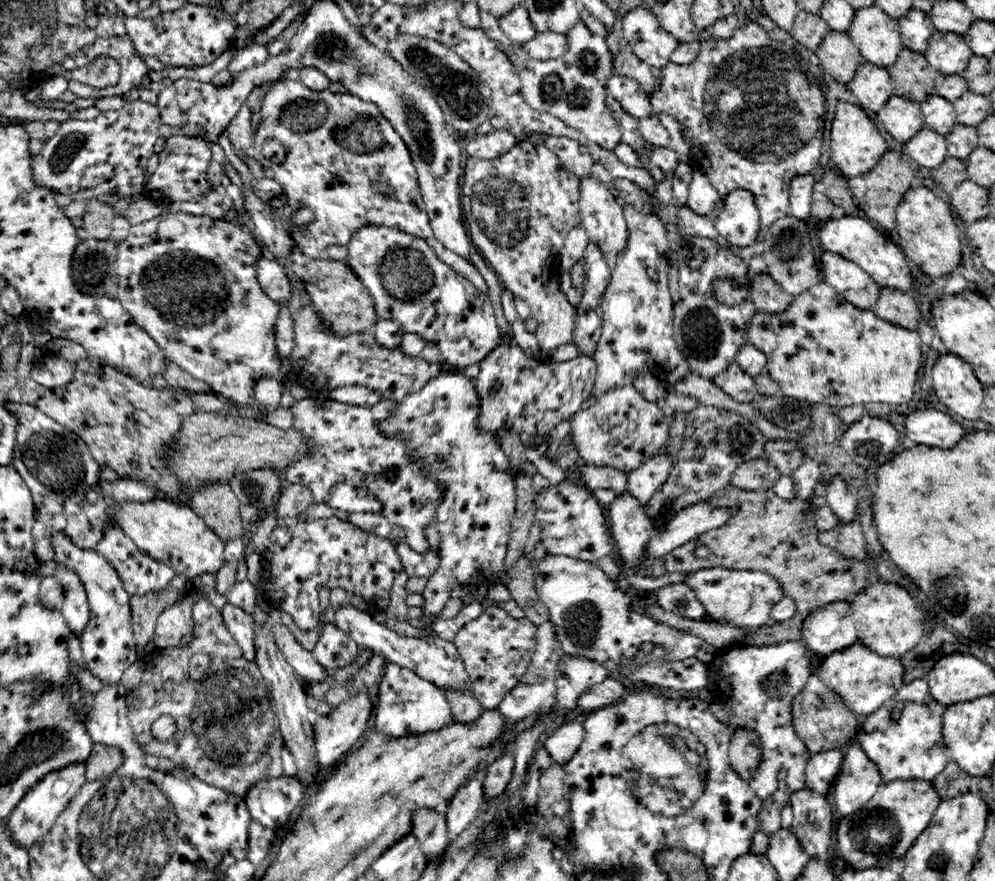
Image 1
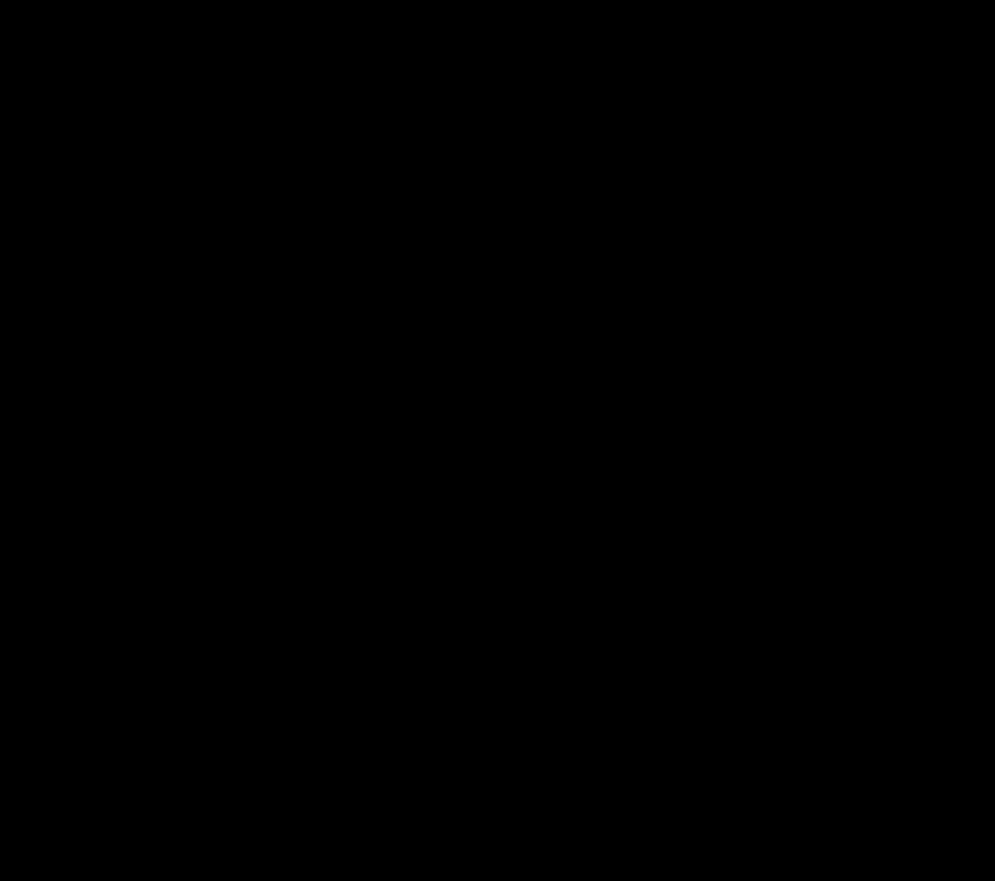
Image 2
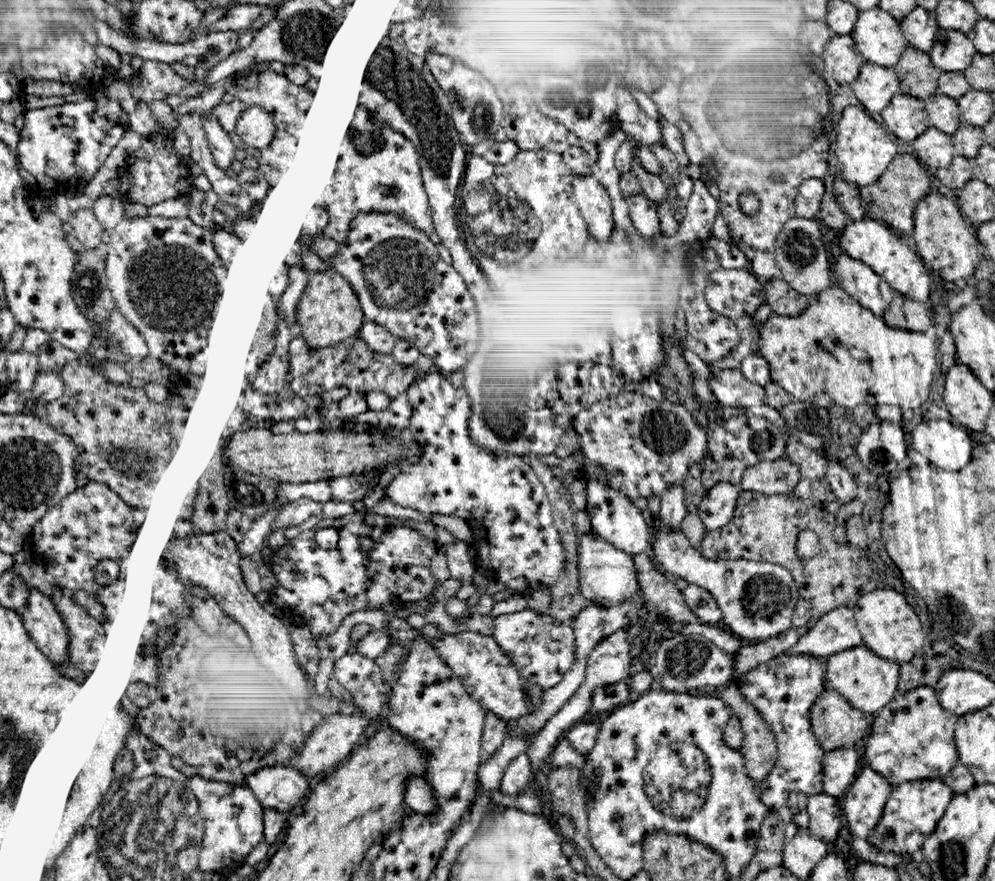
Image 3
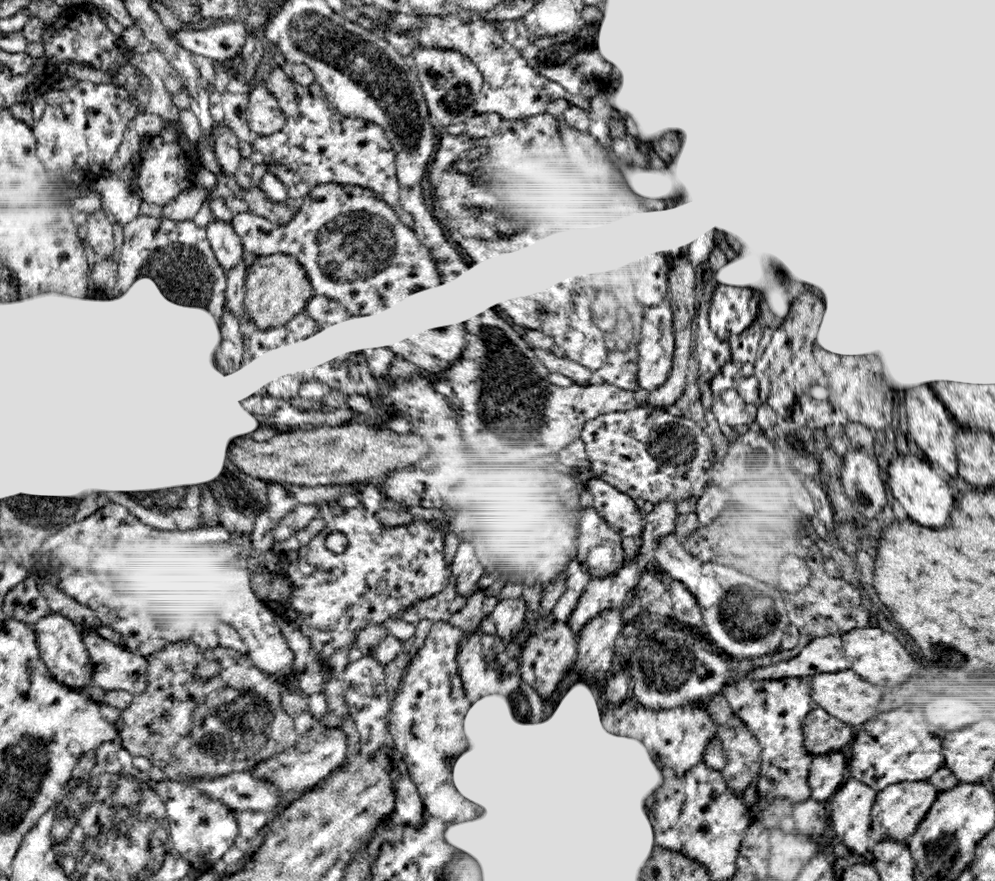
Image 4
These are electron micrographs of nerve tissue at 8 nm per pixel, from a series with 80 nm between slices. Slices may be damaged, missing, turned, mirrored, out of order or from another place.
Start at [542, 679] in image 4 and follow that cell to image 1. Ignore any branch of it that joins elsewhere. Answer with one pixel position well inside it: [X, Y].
[496, 650]

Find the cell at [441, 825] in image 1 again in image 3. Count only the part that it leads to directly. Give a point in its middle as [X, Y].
[418, 797]

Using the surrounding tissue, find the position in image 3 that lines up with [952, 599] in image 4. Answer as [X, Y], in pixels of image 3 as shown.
[962, 547]

